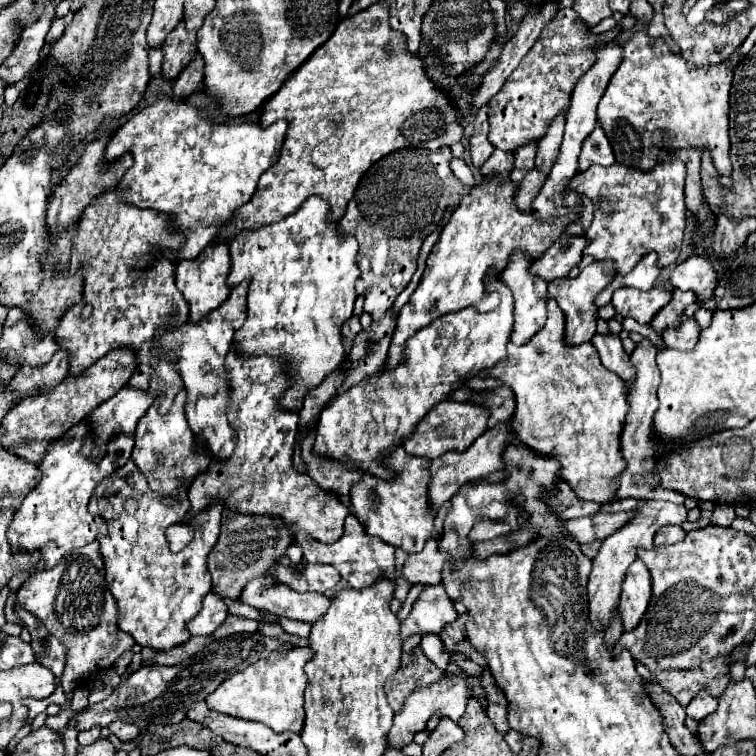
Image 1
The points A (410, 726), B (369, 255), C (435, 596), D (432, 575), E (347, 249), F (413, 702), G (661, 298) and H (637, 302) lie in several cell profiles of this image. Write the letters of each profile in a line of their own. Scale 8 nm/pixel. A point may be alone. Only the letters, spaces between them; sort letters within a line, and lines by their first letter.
A F
B
C
D
E
G H

